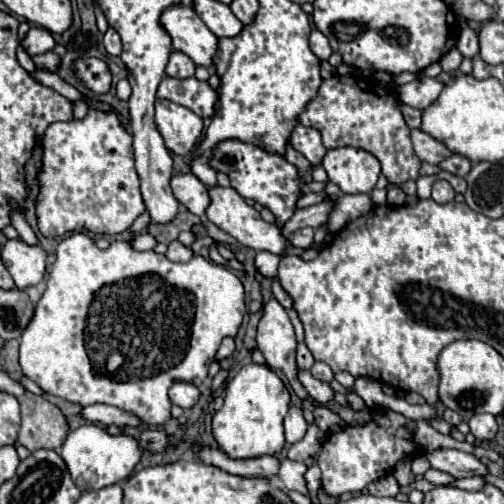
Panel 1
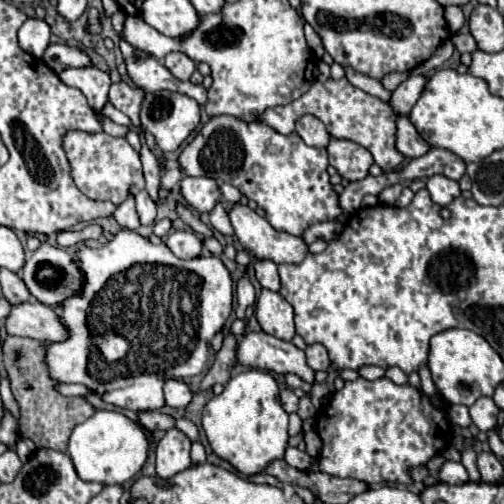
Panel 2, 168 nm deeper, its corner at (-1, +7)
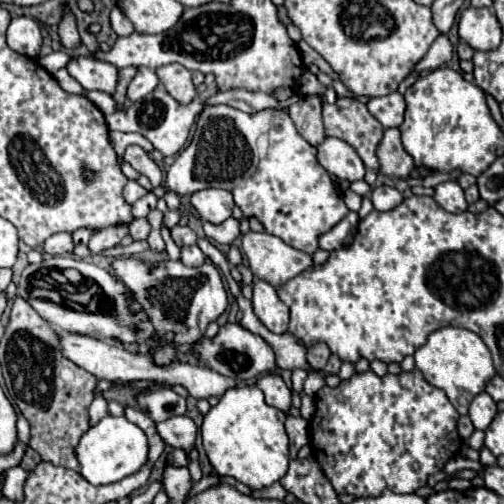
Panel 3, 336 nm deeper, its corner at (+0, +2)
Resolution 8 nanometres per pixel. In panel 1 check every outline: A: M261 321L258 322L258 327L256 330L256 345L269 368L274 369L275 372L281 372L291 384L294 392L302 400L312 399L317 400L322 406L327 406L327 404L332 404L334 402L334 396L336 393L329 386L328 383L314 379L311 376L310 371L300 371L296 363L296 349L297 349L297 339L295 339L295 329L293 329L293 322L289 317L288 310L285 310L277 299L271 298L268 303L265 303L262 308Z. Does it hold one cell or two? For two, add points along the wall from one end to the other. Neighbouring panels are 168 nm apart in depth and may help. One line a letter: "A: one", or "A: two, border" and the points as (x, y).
A: two, border (298, 369), (298, 381), (308, 397)

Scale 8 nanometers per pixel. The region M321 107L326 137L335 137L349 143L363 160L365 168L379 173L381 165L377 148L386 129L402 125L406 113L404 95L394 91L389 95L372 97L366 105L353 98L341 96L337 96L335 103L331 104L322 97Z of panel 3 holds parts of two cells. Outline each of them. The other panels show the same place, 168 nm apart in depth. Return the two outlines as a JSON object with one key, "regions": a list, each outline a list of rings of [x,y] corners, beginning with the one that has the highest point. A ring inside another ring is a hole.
{"regions":[[[[394,91],[389,95],[372,97],[366,104],[371,115],[376,117],[384,129],[399,127],[405,118],[406,102],[404,95]]],[[[337,96],[335,103],[331,104],[322,97],[321,107],[326,137],[335,137],[349,143],[363,160],[365,168],[379,173],[381,165],[379,156],[377,156],[377,148],[381,144],[385,129],[380,121],[371,115],[369,109],[366,109],[365,103],[353,98]]]]}

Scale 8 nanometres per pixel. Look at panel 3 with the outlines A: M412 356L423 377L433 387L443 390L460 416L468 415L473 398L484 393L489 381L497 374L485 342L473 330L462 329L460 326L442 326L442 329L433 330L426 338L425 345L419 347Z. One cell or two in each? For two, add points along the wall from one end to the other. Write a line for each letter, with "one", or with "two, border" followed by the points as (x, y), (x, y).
A: one

